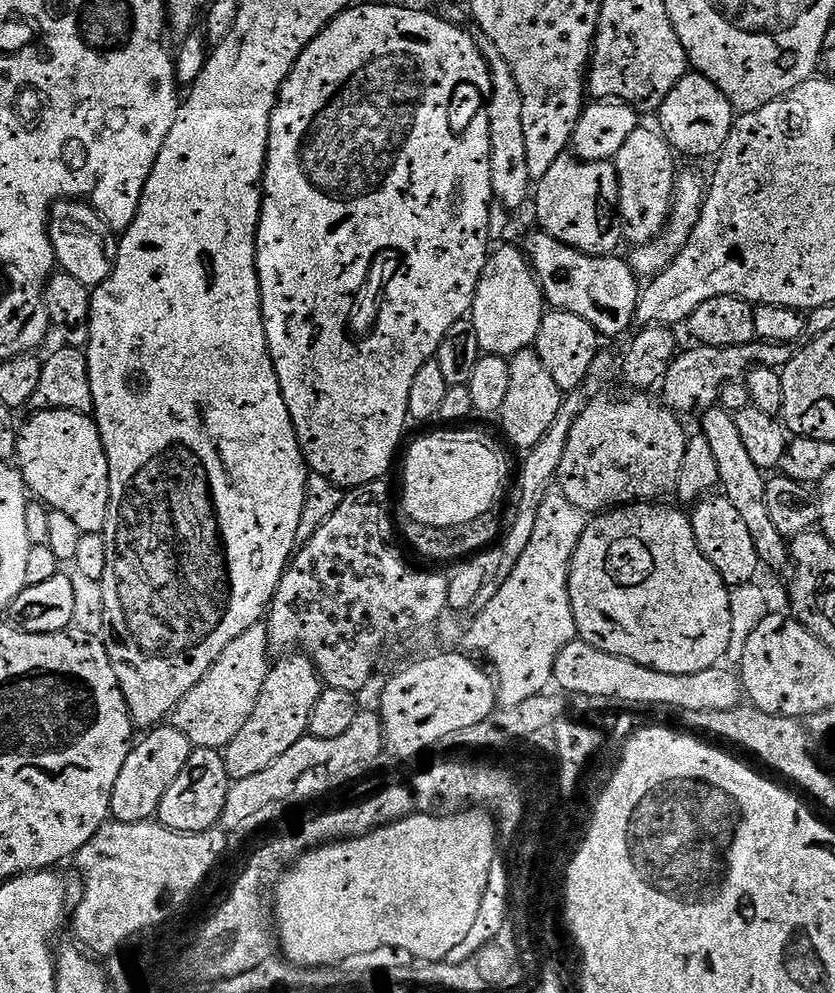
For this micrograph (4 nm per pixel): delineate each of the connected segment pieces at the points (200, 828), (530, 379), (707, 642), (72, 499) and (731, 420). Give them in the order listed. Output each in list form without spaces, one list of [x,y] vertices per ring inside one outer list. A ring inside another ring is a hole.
[[[196,748],[190,754],[182,774],[170,782],[170,790],[160,803],[159,823],[175,832],[205,832],[219,825],[226,810],[230,781],[223,755],[214,748]]]
[[[533,347],[524,348],[511,357],[510,390],[506,394],[502,417],[504,416],[504,432],[512,439],[513,446],[522,448],[521,450],[534,447],[540,437],[546,434],[546,430],[550,429],[563,399],[564,393]]]
[[[640,502],[635,506],[617,506],[603,514],[596,514],[585,523],[584,533],[572,555],[568,567],[568,589],[570,590],[570,606],[574,610],[574,622],[577,633],[588,644],[593,644],[606,654],[618,654],[622,658],[630,658],[642,666],[650,666],[659,672],[685,676],[702,670],[717,667],[728,655],[730,646],[730,588],[724,579],[714,570],[714,566],[702,554],[692,529],[689,513],[679,512],[676,508],[663,508],[660,502]]]
[[[44,408],[37,416],[29,418],[18,432],[15,441],[16,452],[20,455],[18,468],[23,473],[27,487],[33,493],[37,492],[39,499],[49,509],[57,508],[57,513],[69,516],[77,528],[84,534],[100,534],[109,523],[108,503],[112,500],[110,494],[110,470],[108,455],[104,449],[104,438],[95,419],[91,415],[74,408]]]
[[[720,406],[709,407],[702,420],[702,434],[710,442],[710,448],[717,459],[719,470],[719,485],[728,500],[734,502],[735,509],[741,514],[754,539],[755,549],[758,550],[761,563],[765,566],[784,569],[790,562],[790,550],[787,539],[778,530],[775,517],[769,510],[768,500],[765,498],[765,475],[754,464],[738,430],[735,417]]]

